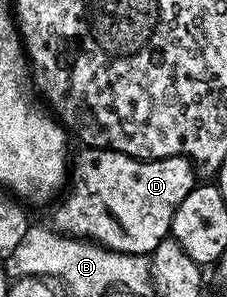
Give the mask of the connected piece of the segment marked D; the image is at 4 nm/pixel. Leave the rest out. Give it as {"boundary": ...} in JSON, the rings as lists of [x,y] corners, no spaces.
{"boundary":[[[84,147],[77,155],[75,152],[71,160],[70,182],[66,187],[68,196],[55,204],[57,207],[52,211],[51,226],[77,239],[91,239],[93,243],[100,243],[111,251],[148,255],[162,240],[169,238],[178,205],[182,205],[185,197],[197,186],[195,174],[192,160],[182,155],[165,159],[135,159],[117,151],[106,151],[103,147]]]}

